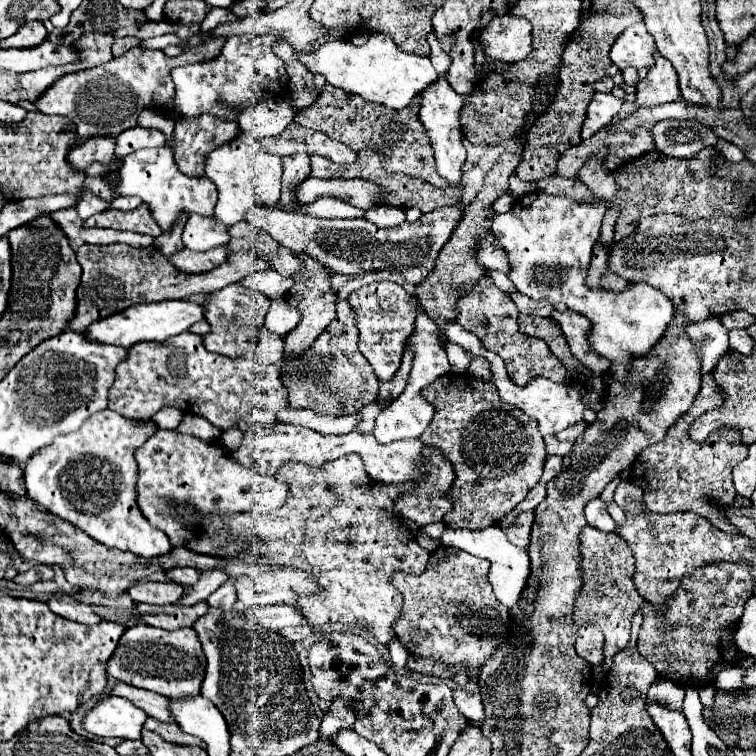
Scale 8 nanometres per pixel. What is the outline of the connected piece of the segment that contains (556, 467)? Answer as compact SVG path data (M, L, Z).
M547 456L547 460L545 460L545 470L543 470L543 476L541 476L541 482L543 482L543 484L551 482L559 472L561 472L561 456Z

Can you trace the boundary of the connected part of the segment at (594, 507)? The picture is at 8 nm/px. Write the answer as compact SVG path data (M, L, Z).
M595 498L591 502L587 502L585 506L585 518L593 528L605 530L605 532L613 532L615 530L615 522L607 512L607 506L601 498Z

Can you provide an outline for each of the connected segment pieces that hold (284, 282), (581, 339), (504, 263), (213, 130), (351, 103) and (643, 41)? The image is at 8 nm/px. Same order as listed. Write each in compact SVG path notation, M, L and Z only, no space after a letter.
M271 268L265 270L265 272L255 272L251 276L245 276L239 280L241 286L247 286L247 288L255 288L255 290L261 290L265 292L269 298L277 298L277 296L283 296L287 294L287 290L293 286L293 278L285 278L277 272L273 272Z
M553 310L549 318L555 320L555 322L561 326L561 330L563 330L567 342L569 342L571 354L573 354L585 368L589 368L593 374L603 374L603 372L607 372L607 368L609 368L607 358L595 354L595 352L587 346L587 330L589 330L587 318L583 318L581 314L573 312L573 310L565 310L565 312Z
M487 230L487 234L483 238L479 238L479 250L475 250L473 258L477 258L477 264L481 264L485 268L485 272L497 270L501 274L509 274L511 272L511 264L507 254L503 254L503 248L497 244L495 236L491 230Z
M207 114L203 118L195 118L195 122L177 122L171 142L167 146L173 150L175 164L185 176L205 176L205 164L209 152L233 142L237 136L239 136L239 126L235 122L223 122L221 118L211 118Z
M327 84L323 92L319 94L319 100L311 104L309 108L297 110L293 120L301 126L327 134L329 138L337 142L343 142L353 152L359 152L359 150L377 152L387 172L409 174L437 188L447 186L447 182L443 182L443 178L439 178L439 174L435 172L433 150L431 150L431 144L427 142L423 124L419 122L419 98L415 98L415 102L411 102L411 106L403 110L391 110L375 102L363 102L361 98L355 98L355 94L347 94Z
M637 22L635 26L623 30L623 34L615 40L611 46L611 60L619 70L625 70L627 66L633 68L651 68L655 64L653 60L655 42L643 22Z

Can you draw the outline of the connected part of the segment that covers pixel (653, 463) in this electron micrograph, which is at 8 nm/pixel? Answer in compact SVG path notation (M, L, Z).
M707 374L707 378L703 378L703 382L701 382L701 392L695 398L693 406L675 422L675 426L669 428L669 432L665 434L665 438L661 442L645 448L637 456L637 460L633 464L631 482L643 490L645 504L651 512L665 514L665 512L687 512L687 510L691 510L691 512L711 520L719 530L733 534L733 532L737 532L735 526L731 526L725 520L721 510L711 508L707 504L707 498L717 500L723 506L733 504L737 490L735 490L733 480L731 480L731 470L735 464L745 460L747 446L743 446L739 442L739 436L735 434L735 430L715 430L715 434L711 434L703 444L693 442L687 434L687 426L691 426L693 418L701 416L705 410L719 406L721 400L723 400L723 396L719 394L715 380L711 378L711 374Z

